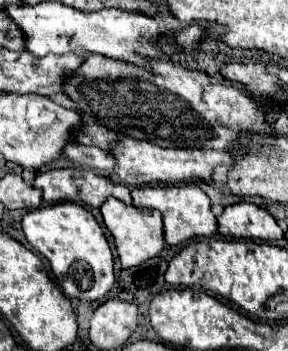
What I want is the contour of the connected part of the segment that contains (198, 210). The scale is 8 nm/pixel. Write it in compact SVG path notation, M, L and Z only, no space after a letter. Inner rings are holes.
M179 184L179 186L165 186L165 188L133 188L131 190L133 206L139 208L155 208L163 214L163 224L165 224L165 242L175 246L181 242L187 242L197 236L215 236L217 234L217 218L211 212L211 204L207 194L195 186L195 184Z

